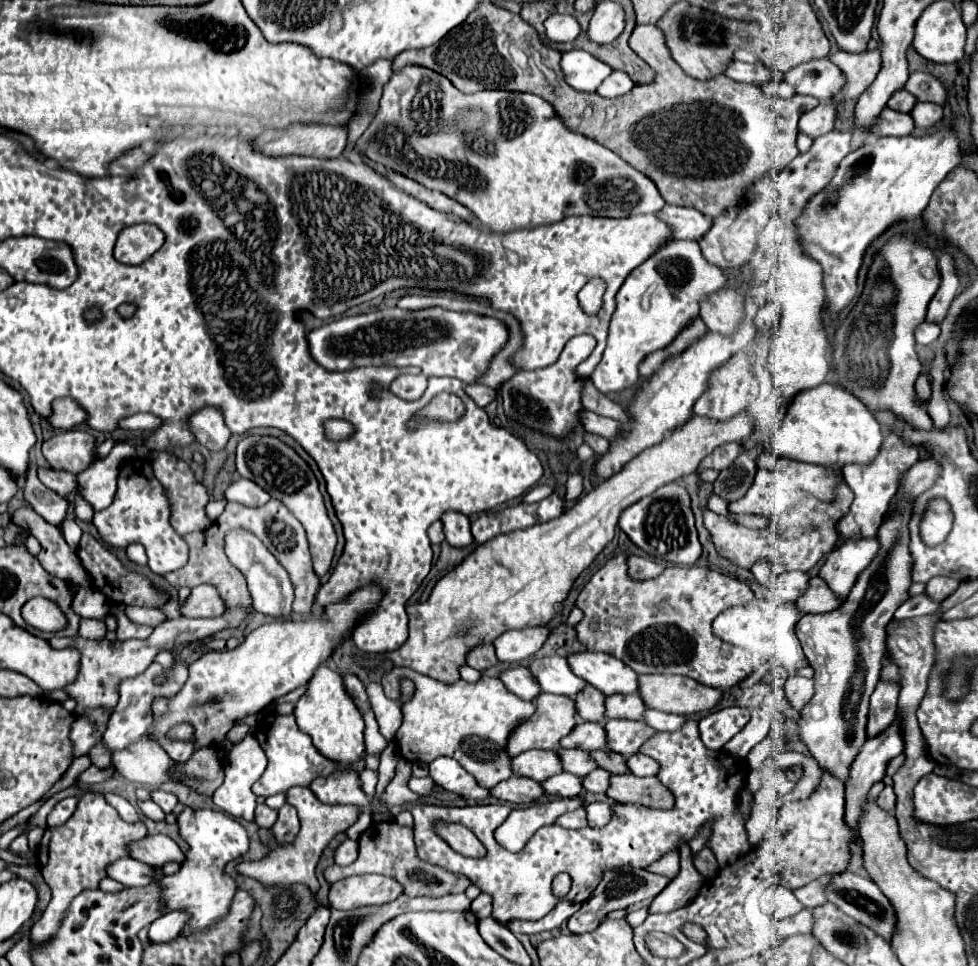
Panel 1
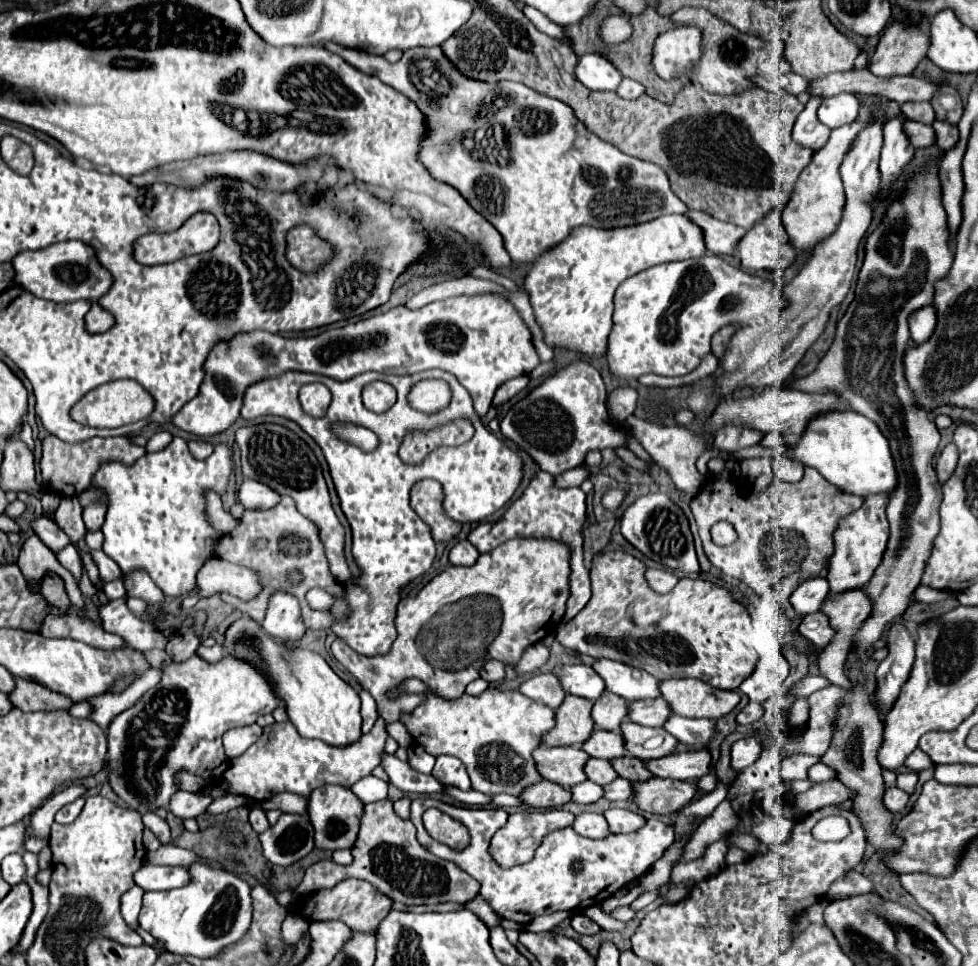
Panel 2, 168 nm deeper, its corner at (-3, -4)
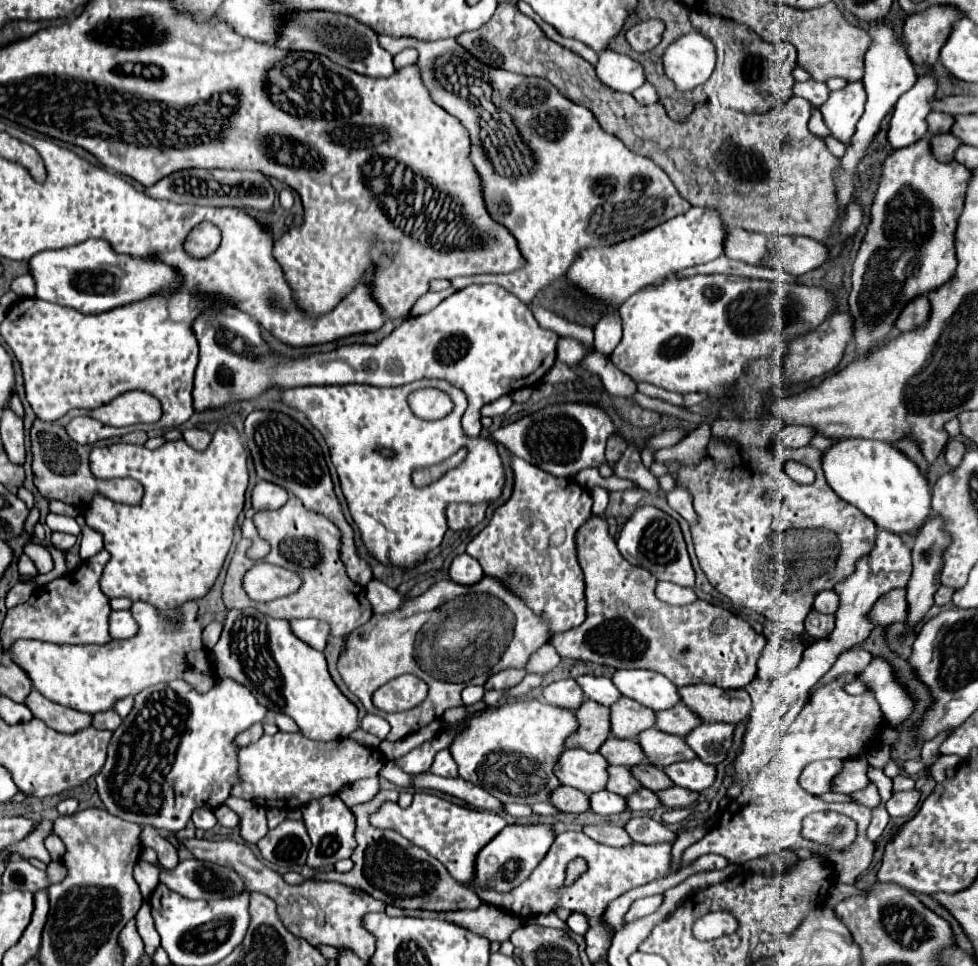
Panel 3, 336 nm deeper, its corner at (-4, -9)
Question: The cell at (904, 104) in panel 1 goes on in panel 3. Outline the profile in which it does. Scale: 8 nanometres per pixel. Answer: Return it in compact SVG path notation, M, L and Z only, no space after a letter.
M932 111L932 113L926 117L926 121L928 121L928 131L930 131L930 133L948 133L950 127L952 127L952 123L954 123L952 115L948 115L948 113L938 113L938 111Z

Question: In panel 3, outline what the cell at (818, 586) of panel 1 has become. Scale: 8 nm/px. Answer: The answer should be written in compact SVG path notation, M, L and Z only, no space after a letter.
M894 589L886 595L882 595L876 603L874 609L870 609L870 621L874 625L892 625L892 623L904 623L906 621L906 591L904 589Z

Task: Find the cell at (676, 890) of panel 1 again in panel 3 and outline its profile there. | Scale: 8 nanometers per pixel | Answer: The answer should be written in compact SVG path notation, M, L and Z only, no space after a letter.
M670 787L664 791L656 791L656 797L660 799L660 803L668 809L680 809L680 807L690 807L692 803L696 803L698 793L684 789L684 787Z

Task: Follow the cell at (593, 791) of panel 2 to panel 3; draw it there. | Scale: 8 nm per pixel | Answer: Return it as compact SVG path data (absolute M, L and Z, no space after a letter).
M606 789L590 795L590 809L598 815L614 815L626 809L626 799Z

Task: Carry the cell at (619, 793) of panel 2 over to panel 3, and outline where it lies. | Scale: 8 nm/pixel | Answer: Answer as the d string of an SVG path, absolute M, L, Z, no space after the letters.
M642 787L640 793L634 793L632 797L626 799L626 807L632 809L632 811L650 811L650 809L660 807L660 801L650 789Z

